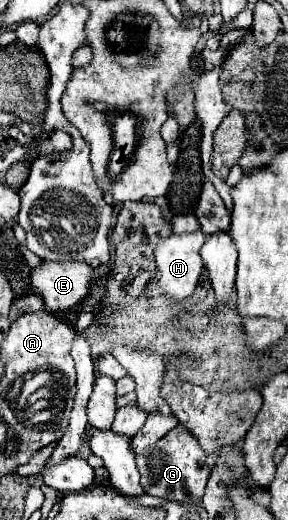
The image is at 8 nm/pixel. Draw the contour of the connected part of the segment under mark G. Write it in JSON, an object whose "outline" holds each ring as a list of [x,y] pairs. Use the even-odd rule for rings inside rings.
{"outline":[[[176,425],[170,433],[166,433],[154,447],[148,447],[140,457],[136,457],[138,471],[142,475],[142,487],[148,495],[172,499],[172,501],[196,501],[202,499],[206,481],[210,477],[210,467],[206,467],[206,455],[200,451],[200,445],[184,427]]]}

